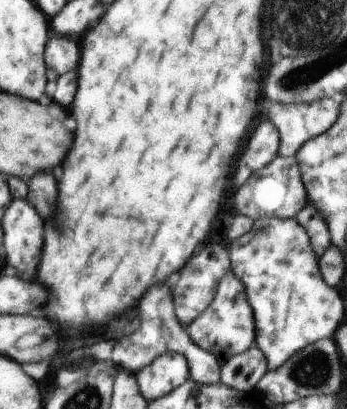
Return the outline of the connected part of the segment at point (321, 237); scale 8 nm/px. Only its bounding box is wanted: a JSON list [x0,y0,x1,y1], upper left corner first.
[295,202,331,258]

